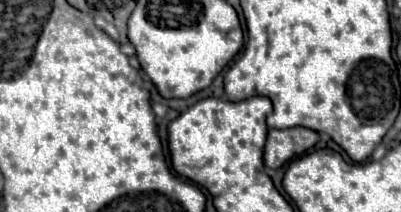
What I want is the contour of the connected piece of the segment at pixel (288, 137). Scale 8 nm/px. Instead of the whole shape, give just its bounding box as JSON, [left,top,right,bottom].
[264,128,320,168]

